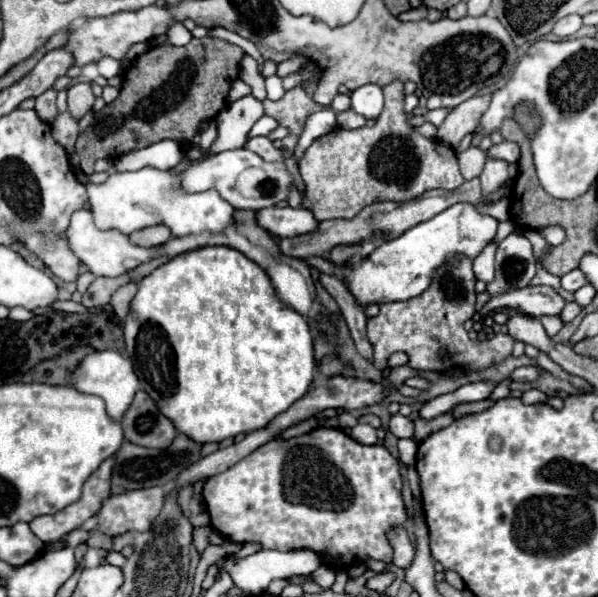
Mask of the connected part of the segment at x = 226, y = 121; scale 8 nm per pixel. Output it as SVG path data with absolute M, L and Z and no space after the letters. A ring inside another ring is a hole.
M245 96L235 102L227 102L225 108L215 118L217 132L219 132L215 142L209 146L209 150L203 150L201 146L191 144L187 150L187 156L191 160L197 160L207 154L241 148L249 136L249 130L261 116L263 116L263 104L253 96Z

